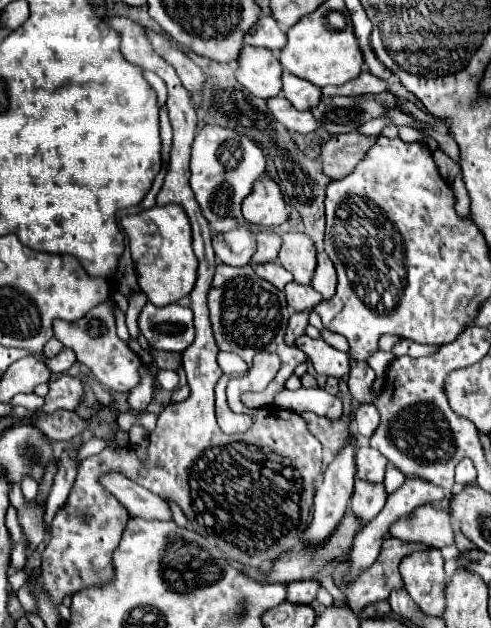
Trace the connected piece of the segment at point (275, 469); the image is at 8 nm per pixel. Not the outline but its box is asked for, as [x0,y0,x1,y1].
[40,18,322,604]

